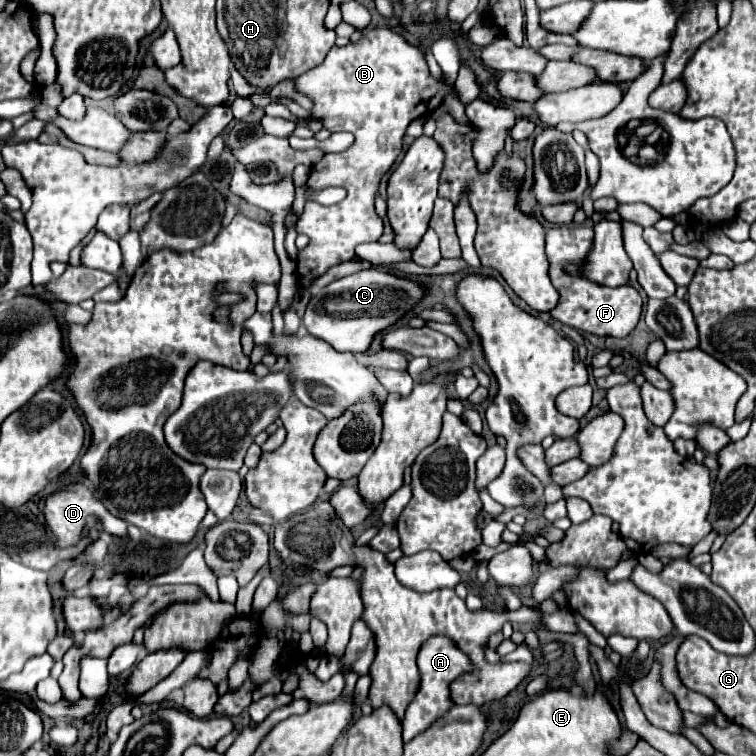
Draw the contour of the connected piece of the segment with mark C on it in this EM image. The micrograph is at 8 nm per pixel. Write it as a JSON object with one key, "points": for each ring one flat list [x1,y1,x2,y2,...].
{"points":[[371,267,349,277,337,279,325,289,317,291,305,309,303,323,313,337,325,339,337,351,363,353,367,351,375,333,381,333,393,323,397,323,405,315,405,311,409,311,421,297,421,285,407,279,399,279,383,269]]}

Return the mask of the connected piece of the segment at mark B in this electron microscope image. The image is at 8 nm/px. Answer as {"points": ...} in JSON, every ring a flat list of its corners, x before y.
{"points":[[373,29,357,43,331,47,321,65,295,79,295,87,313,101,311,119,323,123,323,129,331,133,349,131,355,135,355,143,347,151,323,155,309,173,307,185,313,191,325,187,343,187,347,191,347,197,337,205,323,207,319,203,305,203,305,211,295,225,297,233,311,239,309,245,299,251,297,263,299,283,309,287,311,281,329,267,349,261,357,245,381,237,383,221,373,205,379,179,399,157,407,125,433,109,433,97,437,109,449,87,445,81,431,77,419,47,409,45,399,33,389,29]]}

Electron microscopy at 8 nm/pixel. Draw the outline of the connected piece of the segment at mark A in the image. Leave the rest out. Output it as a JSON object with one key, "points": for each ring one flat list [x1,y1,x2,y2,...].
{"points":[[433,635,429,641,421,645,417,655,417,667,419,667,421,683,415,693,415,699,409,703,403,717,403,741,411,741,413,735,419,735,421,731,429,729,437,719,441,719,455,705,451,699,451,683,475,671,475,665,467,657,467,653,463,653,457,647,457,643,445,635]]}

